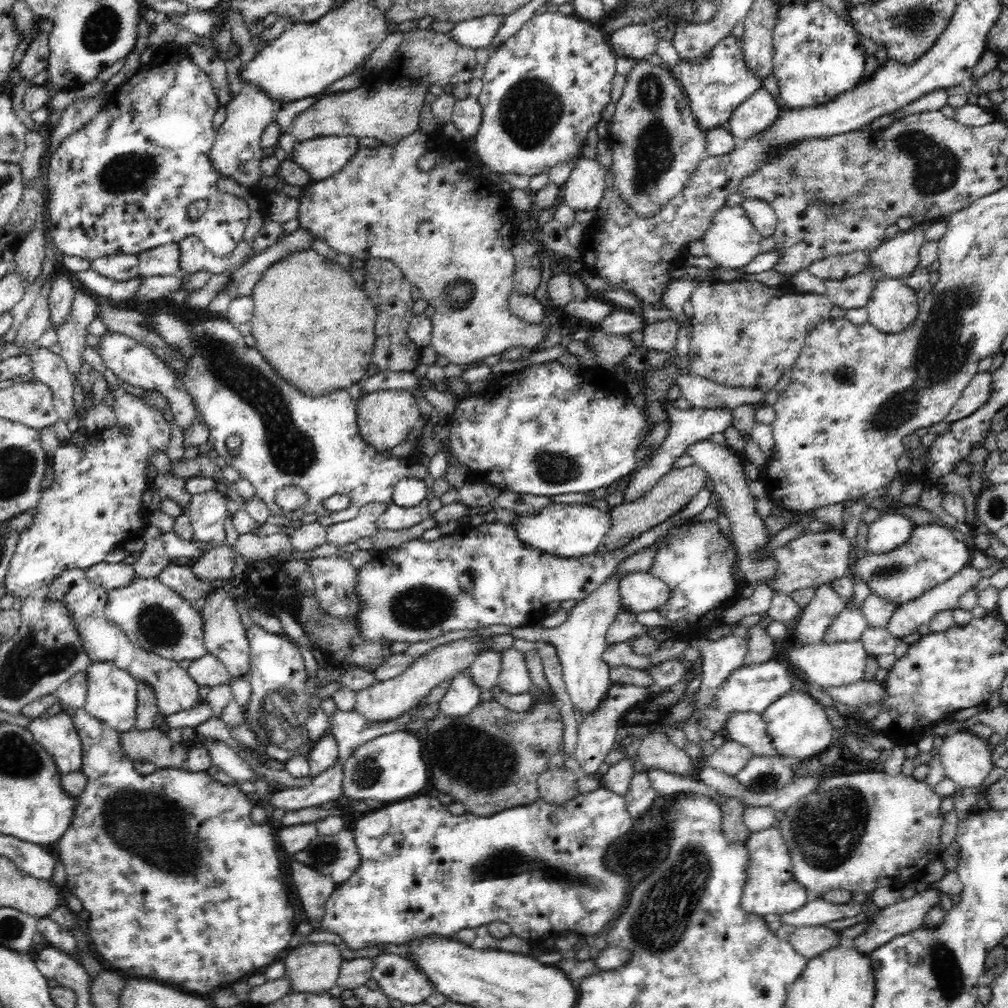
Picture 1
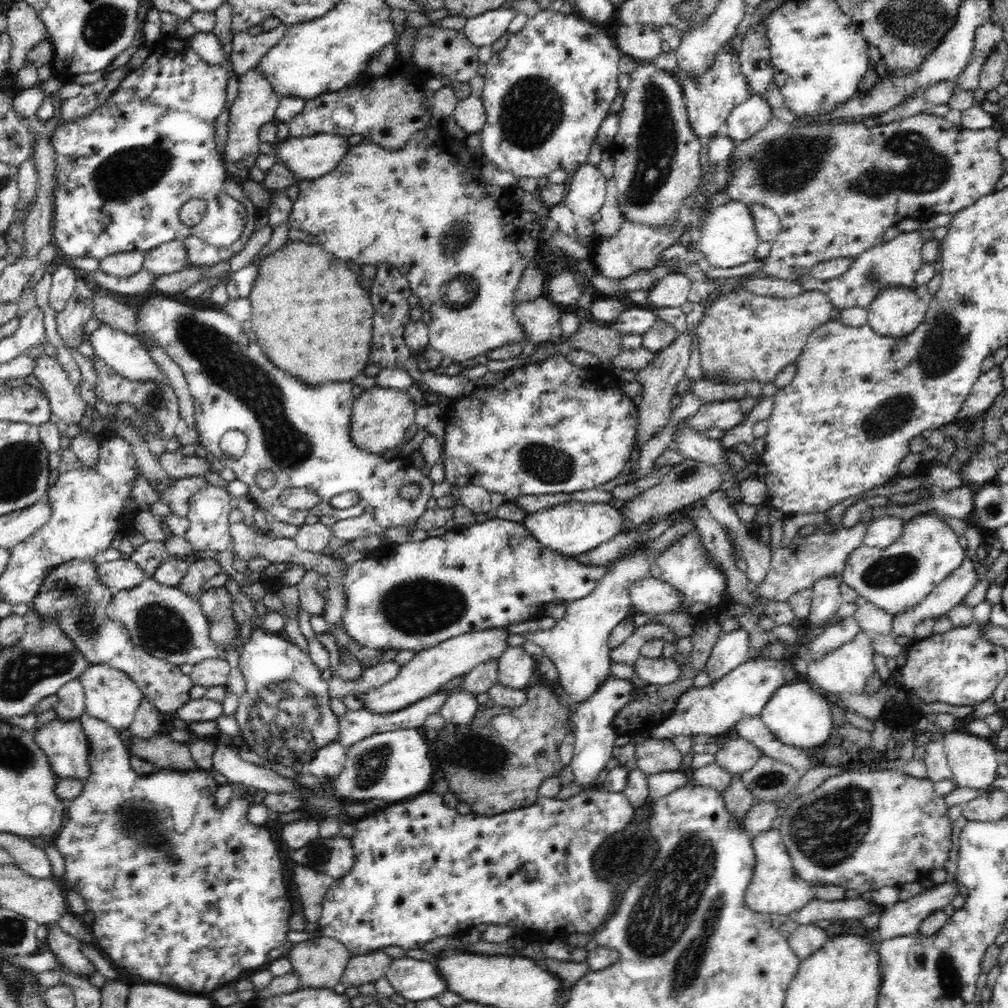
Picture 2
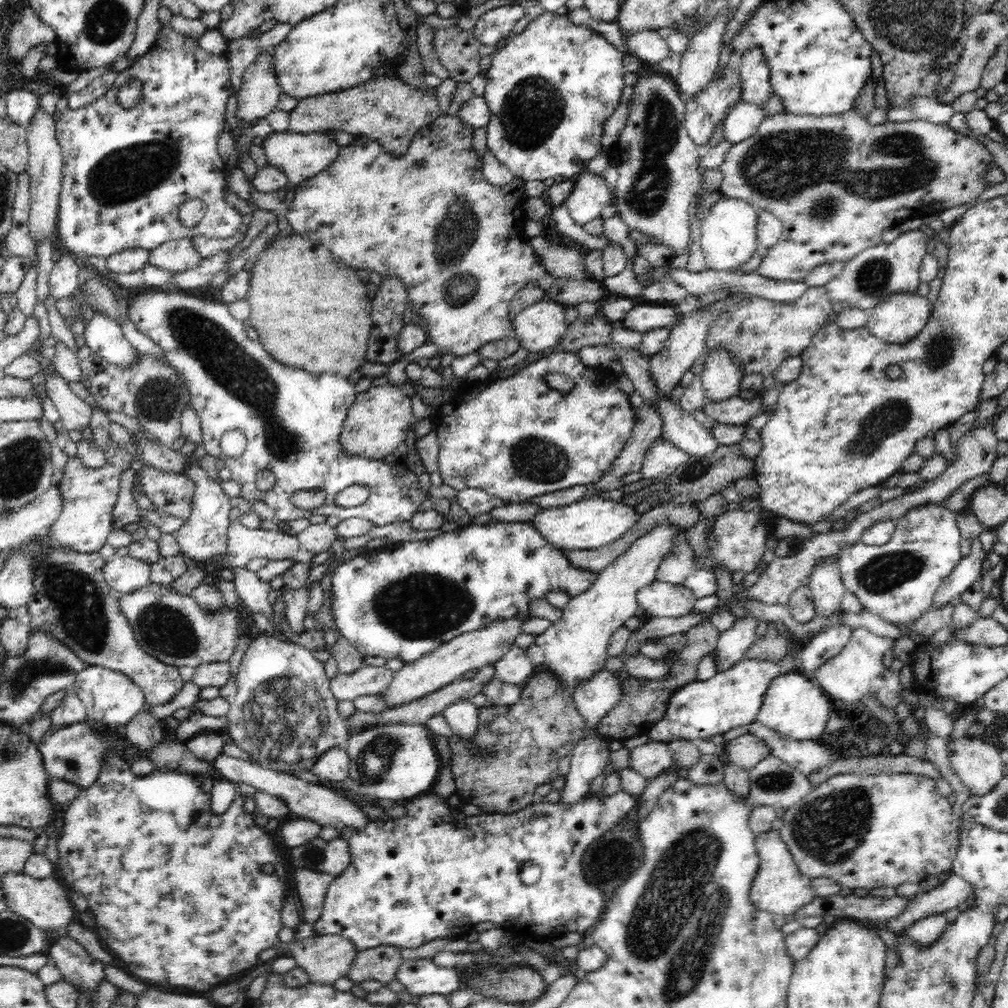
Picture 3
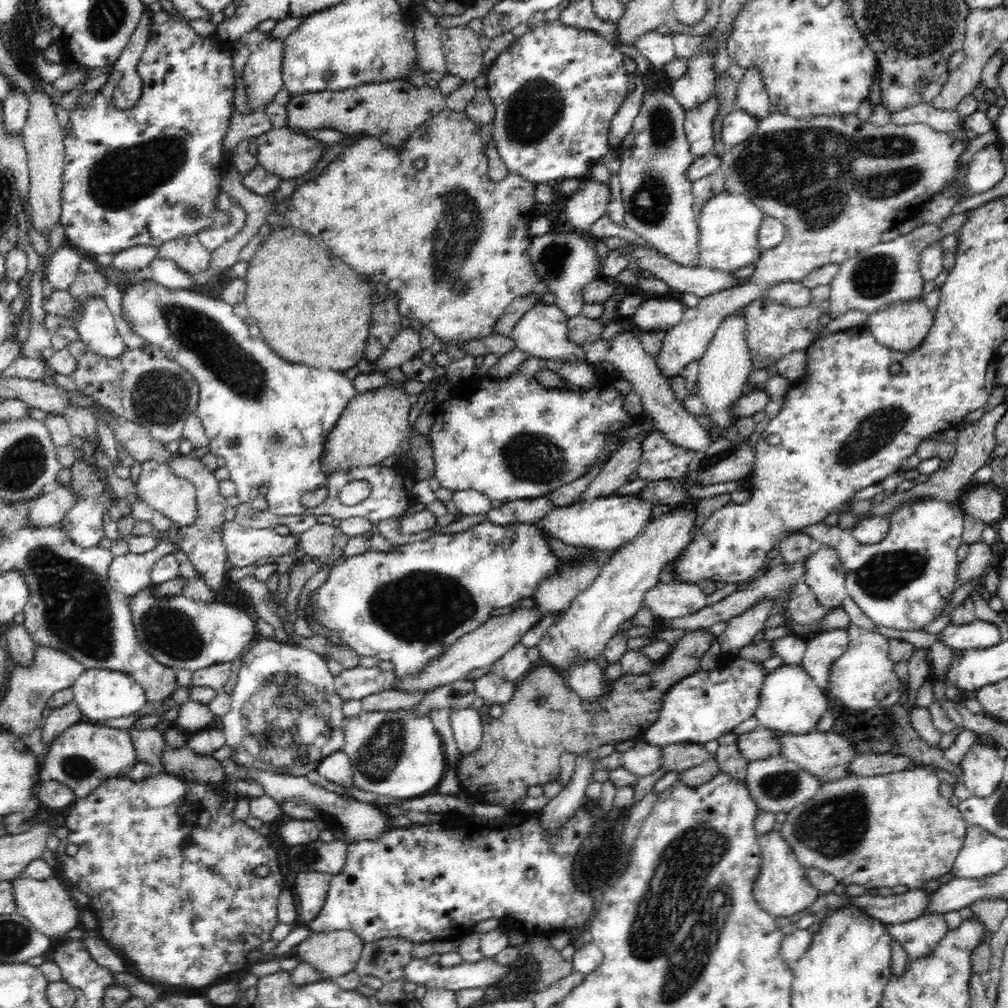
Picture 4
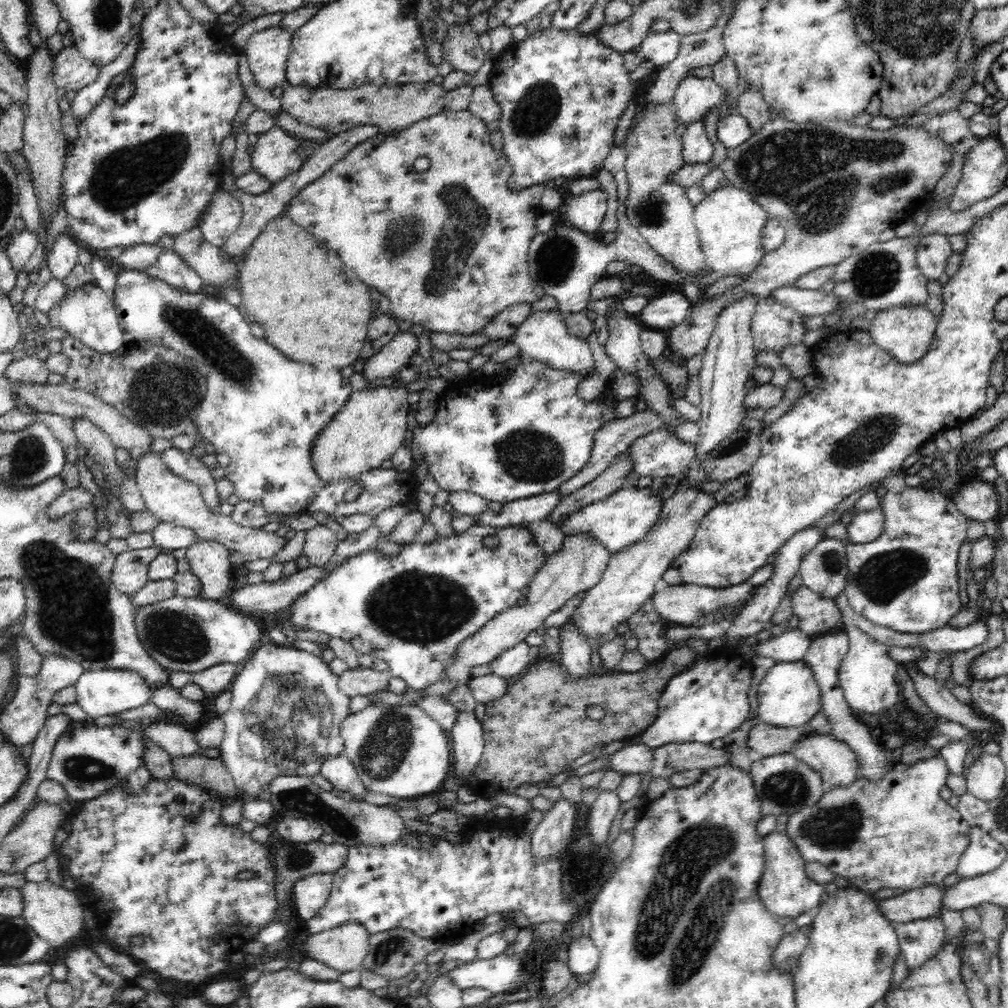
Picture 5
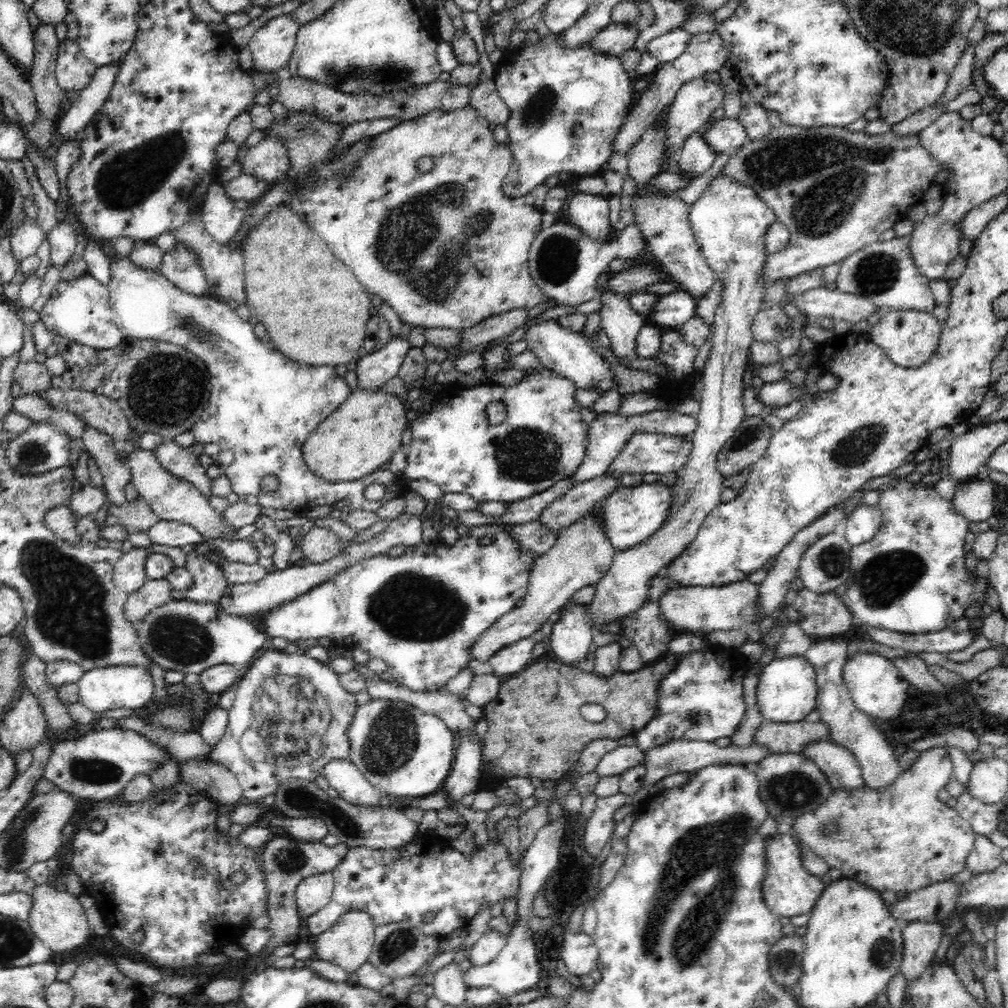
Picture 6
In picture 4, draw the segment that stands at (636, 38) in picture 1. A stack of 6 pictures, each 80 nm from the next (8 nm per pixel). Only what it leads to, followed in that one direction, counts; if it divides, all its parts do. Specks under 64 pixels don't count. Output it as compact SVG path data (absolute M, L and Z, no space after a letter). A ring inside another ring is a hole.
M657 31L640 35L638 40L634 40L634 47L642 53L652 67L663 67L676 54L672 34L662 35Z

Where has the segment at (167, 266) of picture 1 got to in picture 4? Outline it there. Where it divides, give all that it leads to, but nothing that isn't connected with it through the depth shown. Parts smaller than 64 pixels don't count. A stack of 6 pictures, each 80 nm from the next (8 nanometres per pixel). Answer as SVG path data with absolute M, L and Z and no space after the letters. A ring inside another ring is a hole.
M192 234L190 237L164 242L158 248L156 256L174 261L174 265L192 275L200 274L202 270L208 268L212 252L203 247L197 234Z

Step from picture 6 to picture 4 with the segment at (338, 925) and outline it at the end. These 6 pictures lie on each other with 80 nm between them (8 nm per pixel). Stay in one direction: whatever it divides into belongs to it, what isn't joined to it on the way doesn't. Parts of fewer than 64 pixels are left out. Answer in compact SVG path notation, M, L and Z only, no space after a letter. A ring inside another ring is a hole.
M346 929L307 937L293 952L299 961L318 969L322 980L335 980L354 970L364 945L354 931Z

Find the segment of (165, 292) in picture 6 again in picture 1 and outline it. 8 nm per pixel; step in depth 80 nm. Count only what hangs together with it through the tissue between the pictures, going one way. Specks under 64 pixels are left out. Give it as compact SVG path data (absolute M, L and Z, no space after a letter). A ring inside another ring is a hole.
M160 301L149 317L149 323L165 341L176 348L177 356L185 360L185 371L182 379L187 391L192 397L196 416L196 422L206 424L210 436L206 444L210 449L217 450L220 456L228 458L226 449L226 438L236 434L240 436L242 449L237 458L228 458L228 464L238 470L240 478L251 482L255 488L255 495L261 498L274 516L289 518L300 523L304 514L316 514L316 516L332 516L334 523L344 522L356 518L358 511L366 504L386 504L384 512L376 520L376 525L385 531L397 531L410 528L418 522L429 518L428 503L432 500L432 485L435 478L430 476L427 467L420 464L408 464L404 457L383 457L382 453L366 442L358 435L356 403L348 389L334 389L323 395L302 394L296 386L286 382L270 363L266 362L264 356L255 345L249 346L244 341L244 336L234 326L232 321L225 316L208 318L190 318L180 310L174 310L167 306L165 301ZM406 478L417 478L424 480L428 492L420 504L404 508L394 503L392 494L394 486L400 480ZM284 486L298 486L308 493L308 502L296 508L296 510L284 510L276 504L276 492ZM346 494L350 497L350 504L340 512L330 512L325 507L326 498L330 496Z

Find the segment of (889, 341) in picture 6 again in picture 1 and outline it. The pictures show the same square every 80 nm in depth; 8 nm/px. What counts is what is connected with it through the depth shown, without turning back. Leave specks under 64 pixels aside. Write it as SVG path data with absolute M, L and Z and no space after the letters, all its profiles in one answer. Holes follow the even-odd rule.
M882 276L866 306L869 323L884 334L898 334L920 314L917 292L905 280Z

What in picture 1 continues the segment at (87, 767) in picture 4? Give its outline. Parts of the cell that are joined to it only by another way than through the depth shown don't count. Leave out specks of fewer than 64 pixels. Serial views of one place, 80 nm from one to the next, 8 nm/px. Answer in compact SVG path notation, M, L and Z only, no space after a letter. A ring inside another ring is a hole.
M60 712L56 716L40 716L26 727L34 740L54 759L61 774L82 771L82 739L69 716Z

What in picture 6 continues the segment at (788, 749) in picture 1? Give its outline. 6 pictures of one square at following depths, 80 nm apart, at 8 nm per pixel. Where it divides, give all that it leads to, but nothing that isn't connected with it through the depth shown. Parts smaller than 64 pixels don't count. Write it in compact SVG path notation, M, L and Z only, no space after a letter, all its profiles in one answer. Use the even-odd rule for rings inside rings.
M805 656L774 658L759 676L756 691L759 712L771 723L802 722L810 712L816 710L818 690L815 667Z

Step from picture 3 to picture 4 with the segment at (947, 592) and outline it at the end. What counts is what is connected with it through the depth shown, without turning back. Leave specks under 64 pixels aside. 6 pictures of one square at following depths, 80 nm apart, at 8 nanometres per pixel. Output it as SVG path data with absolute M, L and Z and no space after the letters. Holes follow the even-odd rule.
M982 541L969 545L967 557L958 564L956 572L956 583L970 582L971 579L985 576L991 568L991 561L995 557L995 546L990 546Z

